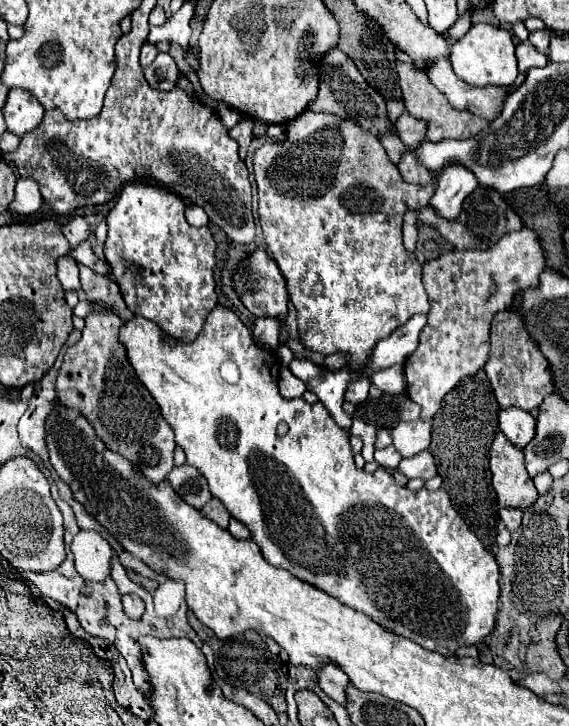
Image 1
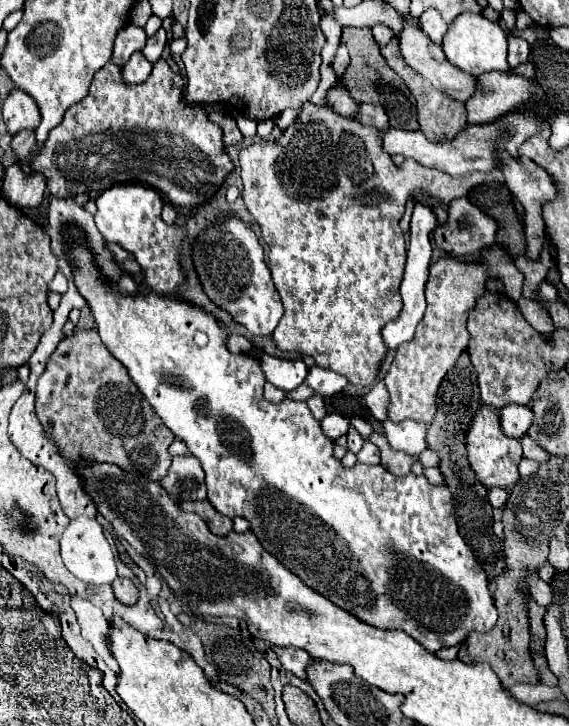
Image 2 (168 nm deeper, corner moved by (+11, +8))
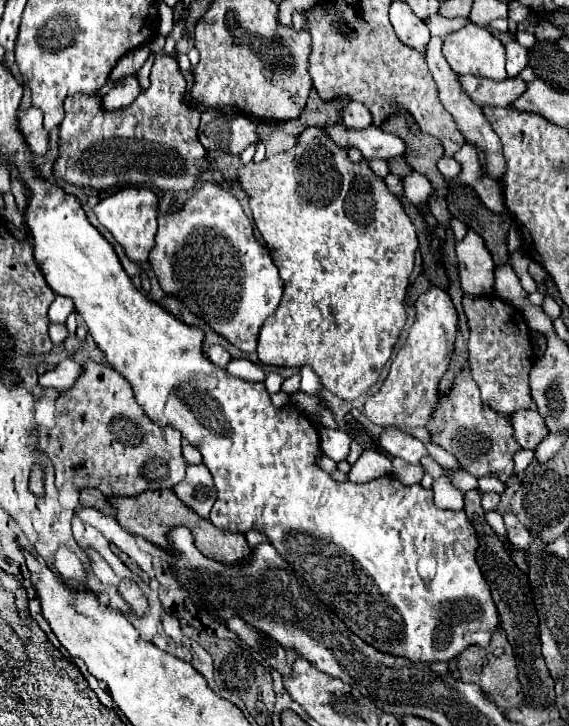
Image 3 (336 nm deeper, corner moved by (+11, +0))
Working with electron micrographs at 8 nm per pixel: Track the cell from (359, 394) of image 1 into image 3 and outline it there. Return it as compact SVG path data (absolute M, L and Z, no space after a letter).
M302 366L302 368L300 368L300 376L302 376L302 382L300 382L300 390L302 390L302 392L306 392L306 394L316 394L318 390L322 390L322 384L320 384L320 380L316 378L316 372L312 372L312 368Z

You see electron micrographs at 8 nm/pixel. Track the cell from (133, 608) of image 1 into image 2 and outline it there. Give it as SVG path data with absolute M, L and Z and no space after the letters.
M116 578L112 582L114 596L124 604L124 606L134 606L138 600L138 590L130 578Z

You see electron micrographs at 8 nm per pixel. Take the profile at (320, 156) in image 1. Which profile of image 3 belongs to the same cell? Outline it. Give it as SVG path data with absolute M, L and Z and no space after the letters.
M306 128L300 136L298 136L298 144L292 150L286 150L282 154L276 154L272 158L266 158L260 164L244 164L242 168L238 168L238 184L240 188L248 194L250 198L250 206L252 206L252 214L254 214L254 224L260 230L270 256L274 260L274 264L280 270L280 278L284 280L284 296L282 302L278 306L278 310L274 312L274 316L270 316L264 322L264 328L260 330L260 338L258 338L258 358L262 364L268 366L310 366L312 370L316 370L320 384L332 392L334 396L342 398L342 400L356 400L358 396L366 394L370 390L370 386L378 380L386 360L392 354L392 346L398 340L398 334L402 330L402 326L406 324L406 310L404 310L404 296L406 296L406 288L408 288L408 280L414 268L414 254L418 248L418 238L416 238L416 230L410 222L410 218L404 214L404 208L400 204L400 200L388 192L386 184L382 178L376 178L368 166L368 162L360 162L354 164L350 162L348 154L338 148L320 128Z

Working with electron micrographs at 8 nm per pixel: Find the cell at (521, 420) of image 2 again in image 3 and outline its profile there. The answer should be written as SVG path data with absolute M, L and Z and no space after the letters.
M534 408L514 412L512 426L514 426L516 442L526 450L536 450L536 446L548 436L548 426L544 424L544 418Z

